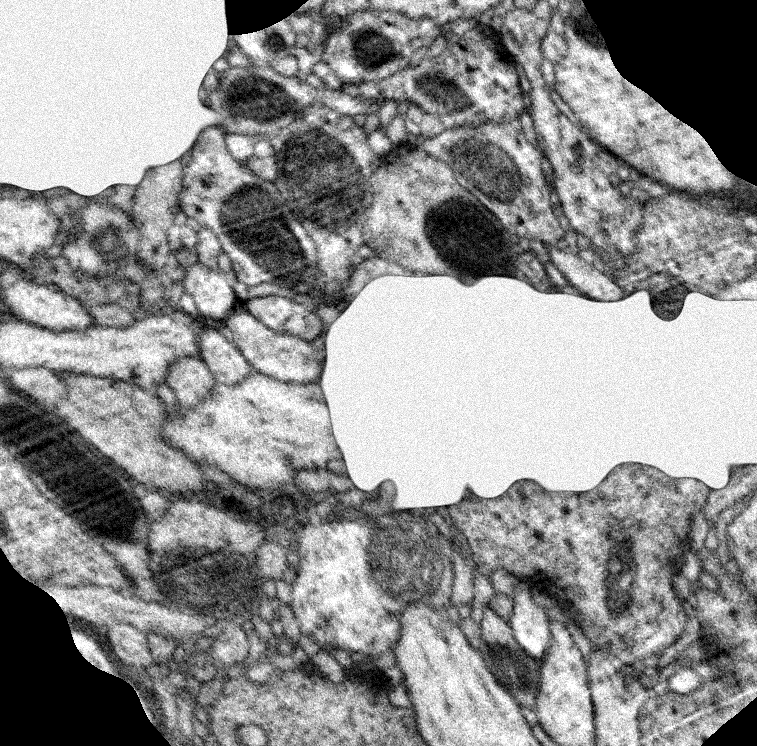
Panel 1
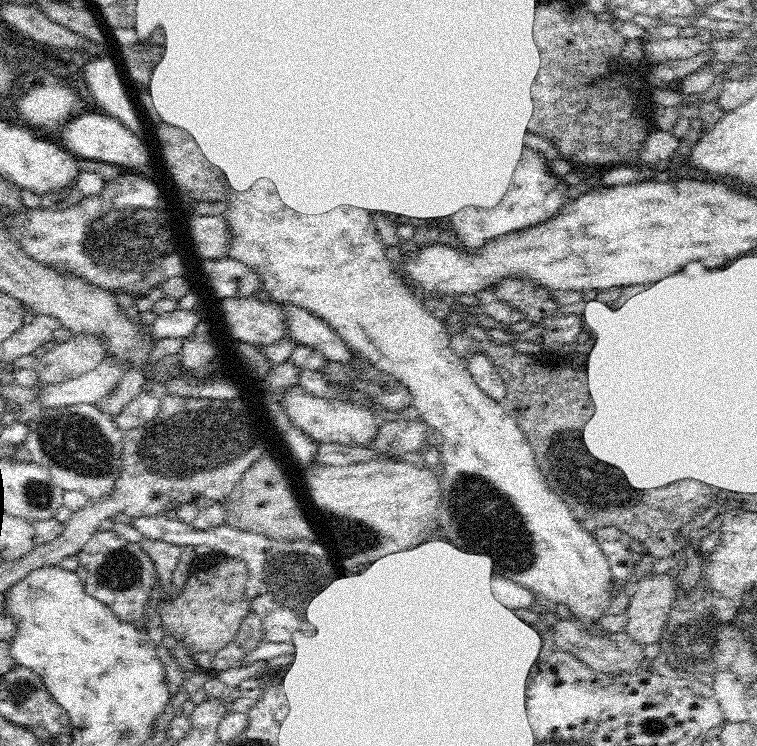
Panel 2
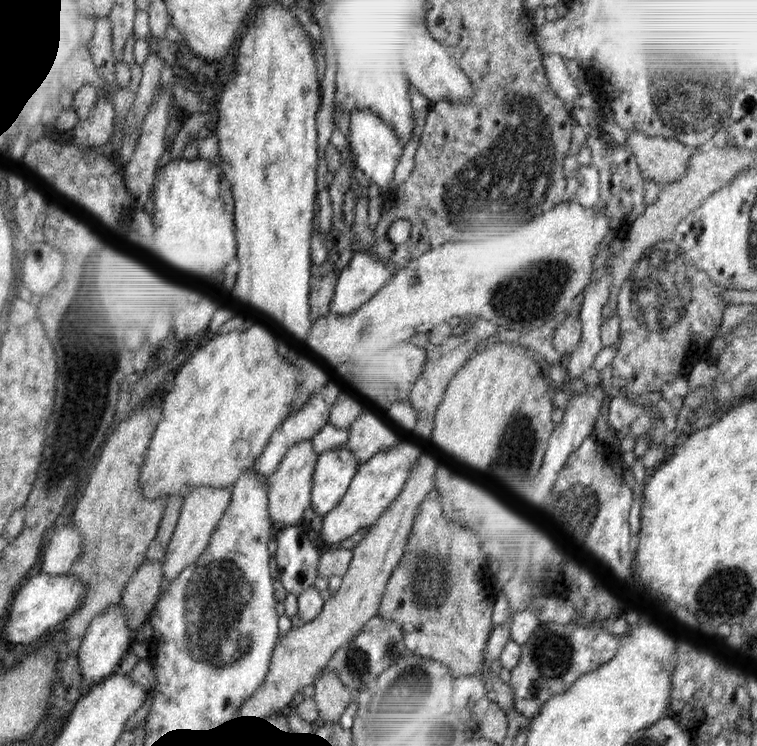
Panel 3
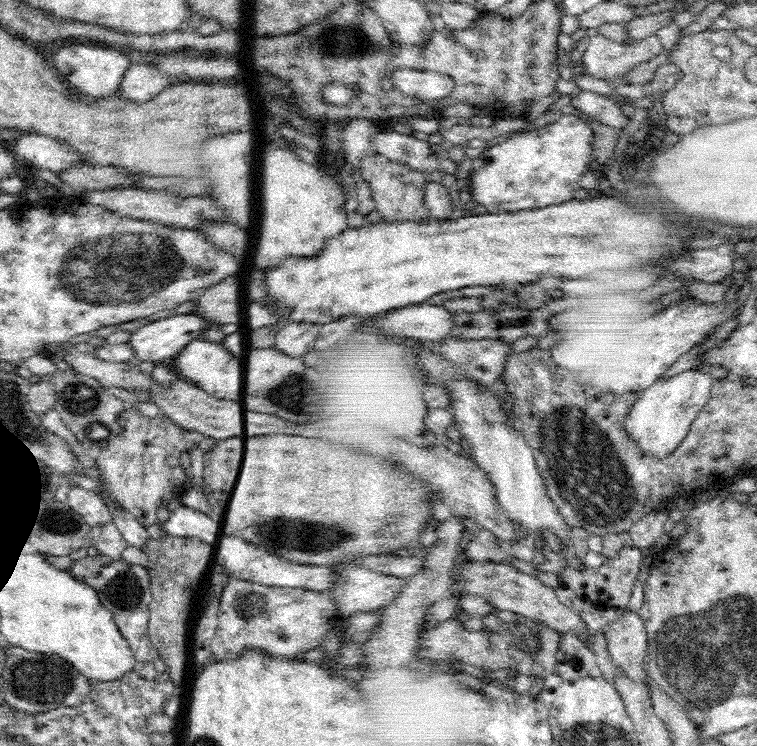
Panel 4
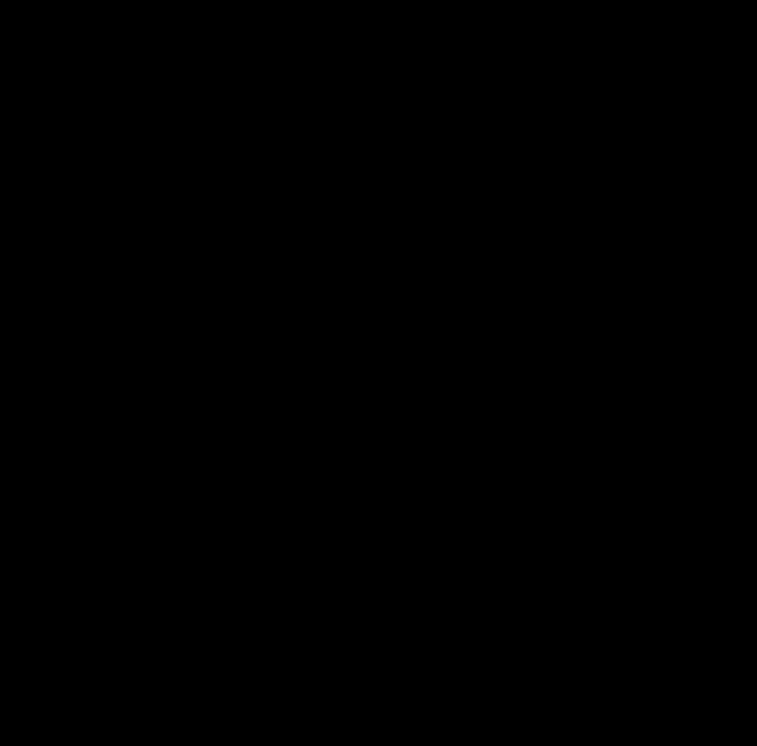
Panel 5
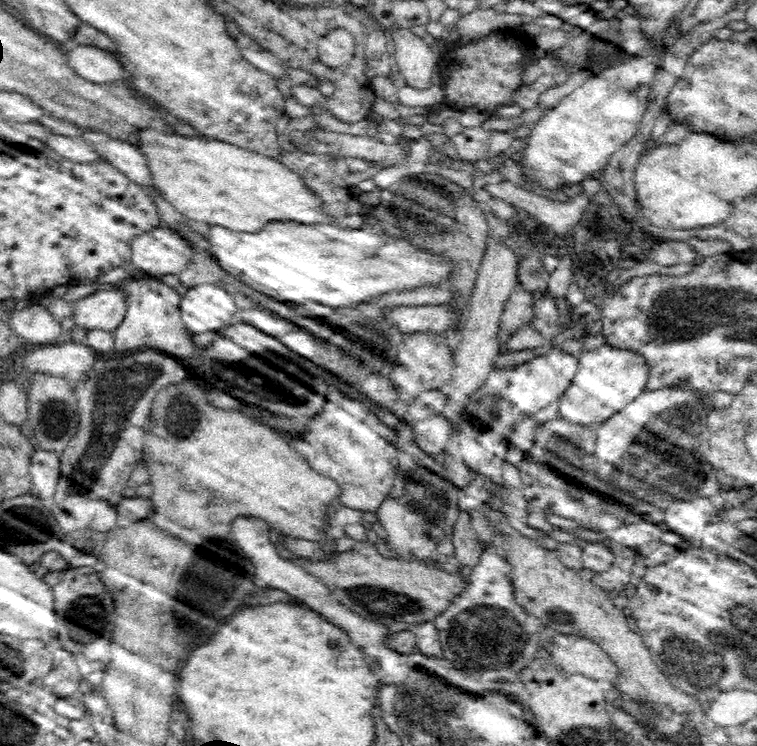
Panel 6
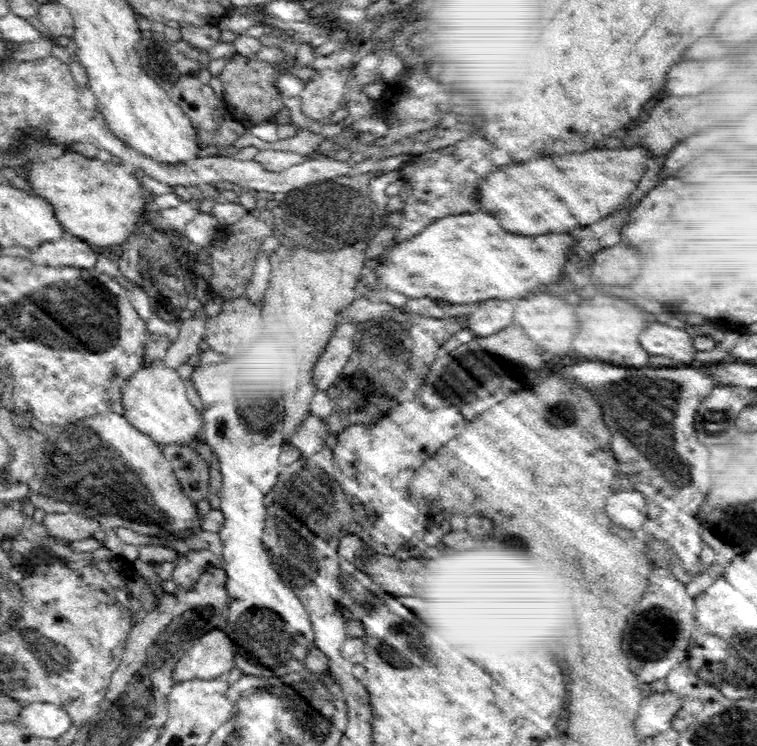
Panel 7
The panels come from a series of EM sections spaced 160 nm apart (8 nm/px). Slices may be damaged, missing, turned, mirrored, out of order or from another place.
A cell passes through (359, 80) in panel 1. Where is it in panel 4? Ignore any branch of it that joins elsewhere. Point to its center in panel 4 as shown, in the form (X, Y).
(125, 590)

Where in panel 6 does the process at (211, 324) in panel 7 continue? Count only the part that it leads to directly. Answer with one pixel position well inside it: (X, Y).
(517, 311)

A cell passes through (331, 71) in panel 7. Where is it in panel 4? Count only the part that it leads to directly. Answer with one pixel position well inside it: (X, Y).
(403, 17)

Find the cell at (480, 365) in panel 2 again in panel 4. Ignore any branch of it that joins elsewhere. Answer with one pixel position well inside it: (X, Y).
(429, 323)

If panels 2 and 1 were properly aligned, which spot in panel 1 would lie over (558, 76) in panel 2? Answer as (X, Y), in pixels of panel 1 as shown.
(295, 728)

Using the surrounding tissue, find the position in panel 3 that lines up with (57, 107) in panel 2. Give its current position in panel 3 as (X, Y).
(74, 661)

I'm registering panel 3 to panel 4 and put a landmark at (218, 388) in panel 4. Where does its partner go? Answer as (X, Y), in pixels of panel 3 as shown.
(367, 522)

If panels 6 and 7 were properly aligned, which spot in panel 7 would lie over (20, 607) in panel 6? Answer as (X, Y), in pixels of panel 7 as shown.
(722, 613)

